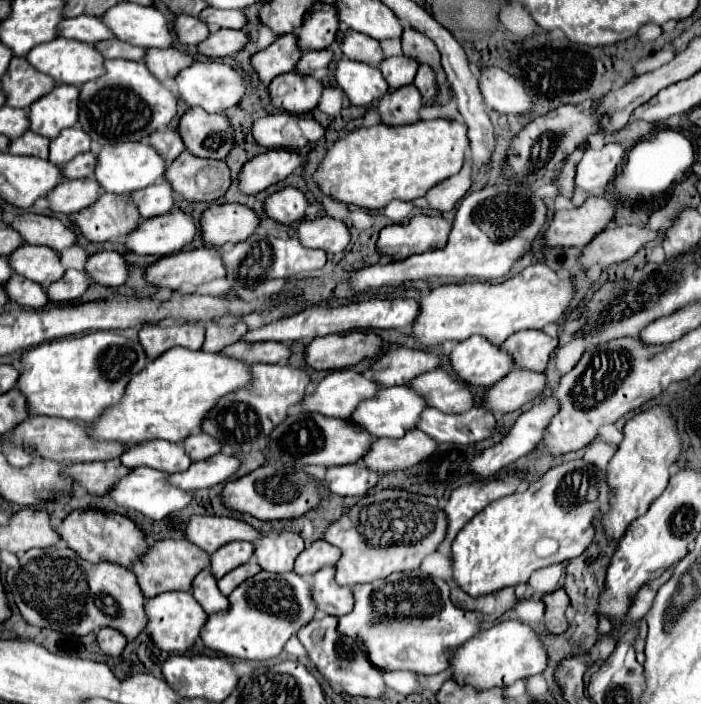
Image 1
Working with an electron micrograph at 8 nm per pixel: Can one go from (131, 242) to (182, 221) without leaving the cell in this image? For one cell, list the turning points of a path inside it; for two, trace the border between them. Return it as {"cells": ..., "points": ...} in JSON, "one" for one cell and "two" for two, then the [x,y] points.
{"cells":"one","points":[[161,233]]}

